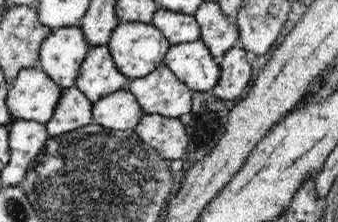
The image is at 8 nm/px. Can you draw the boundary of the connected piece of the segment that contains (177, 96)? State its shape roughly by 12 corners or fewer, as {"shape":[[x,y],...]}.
{"shape":[[165,63],[129,81],[144,114],[191,113],[194,91]]}

